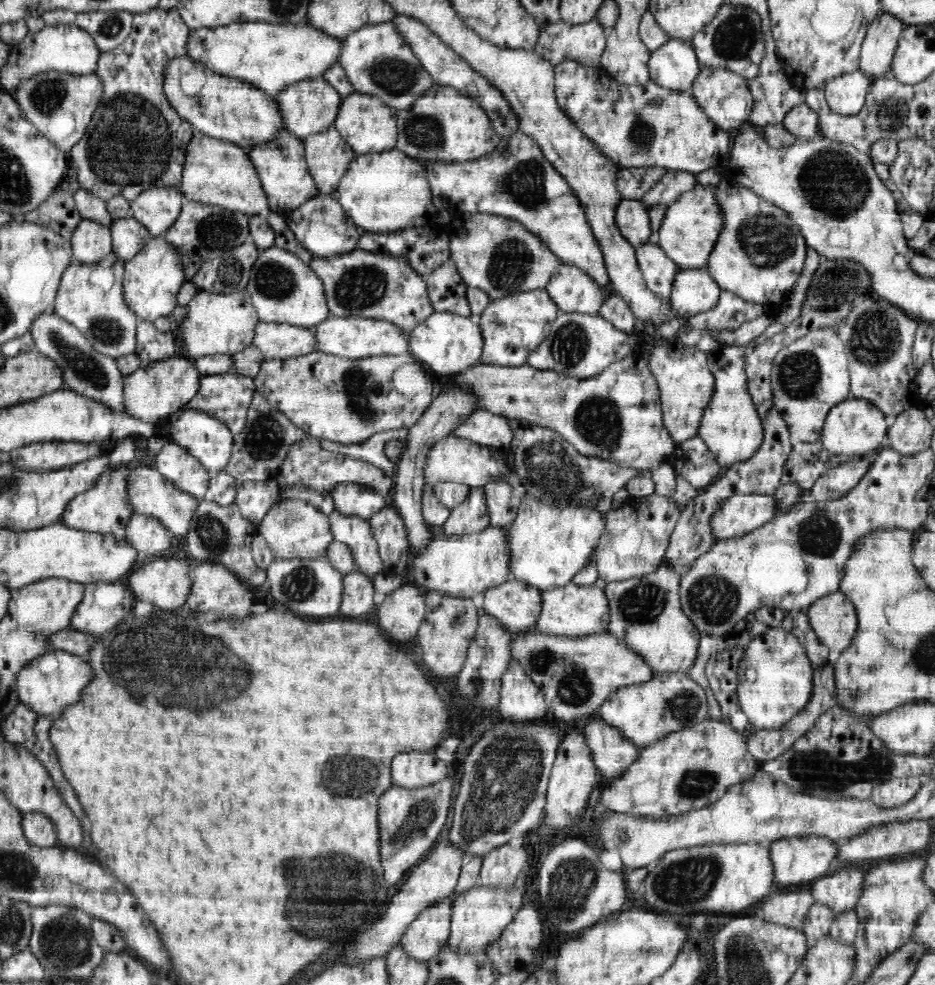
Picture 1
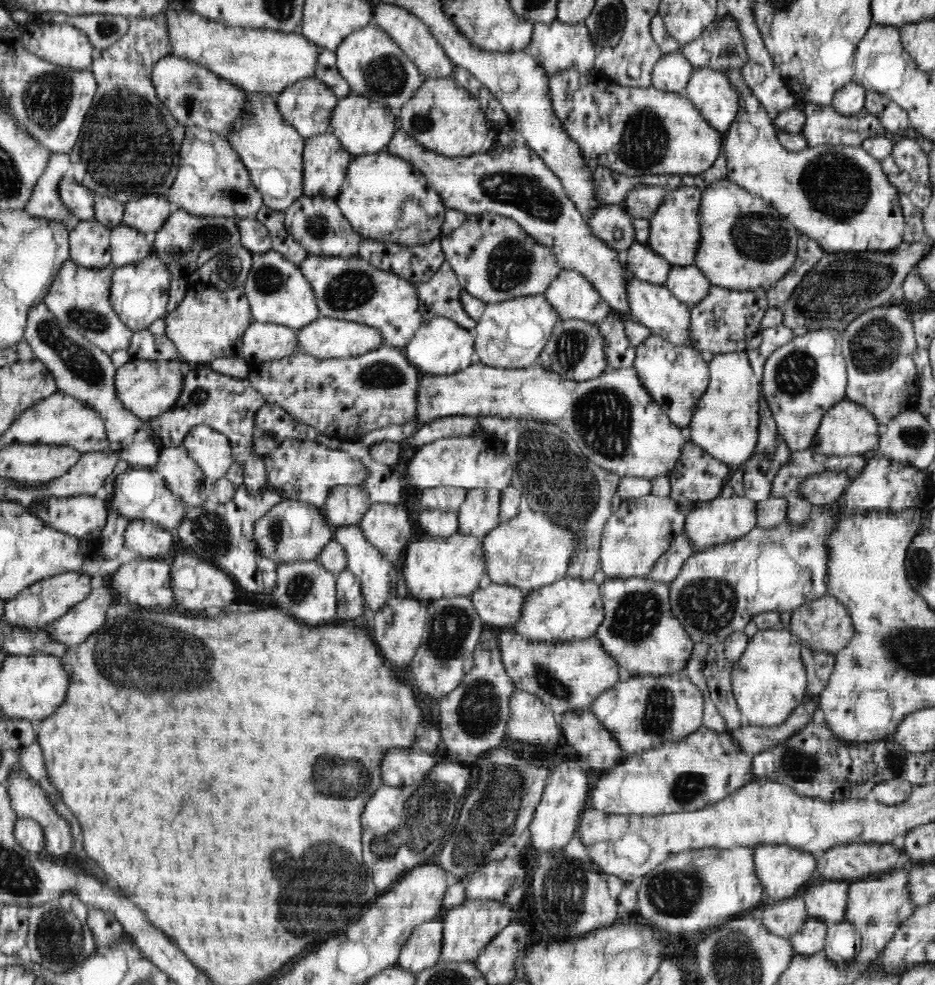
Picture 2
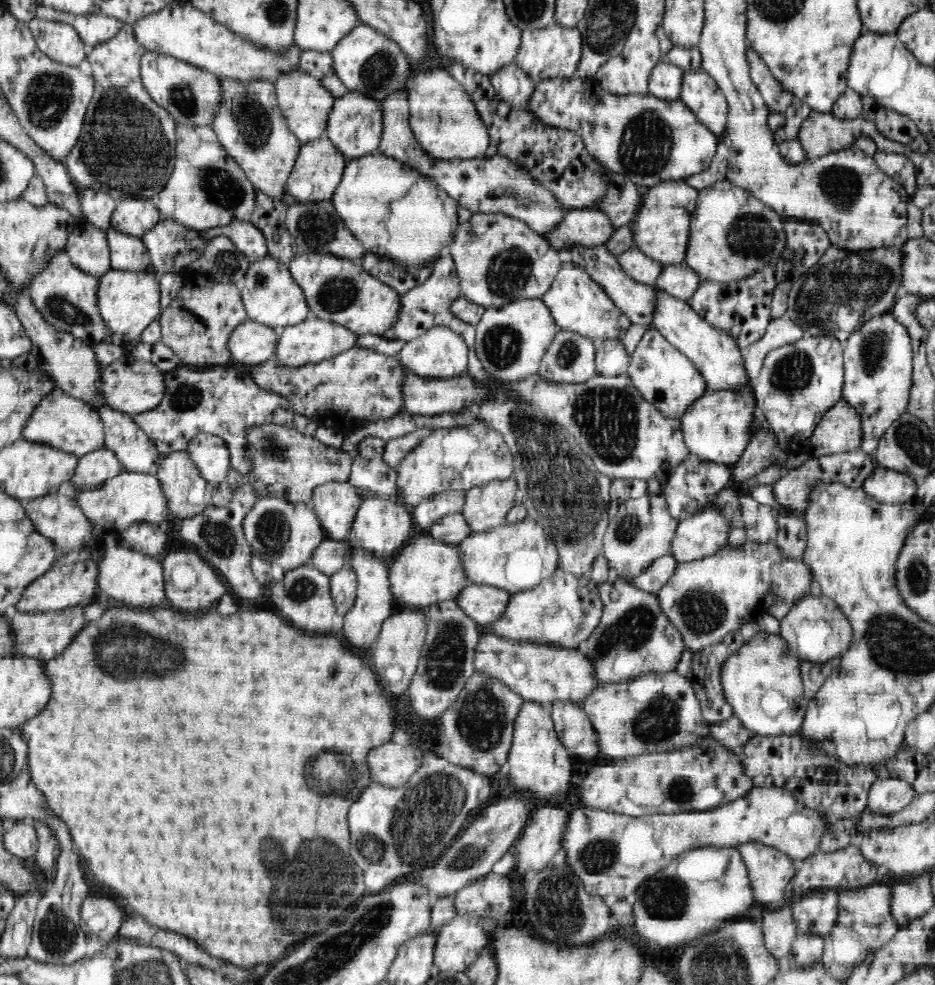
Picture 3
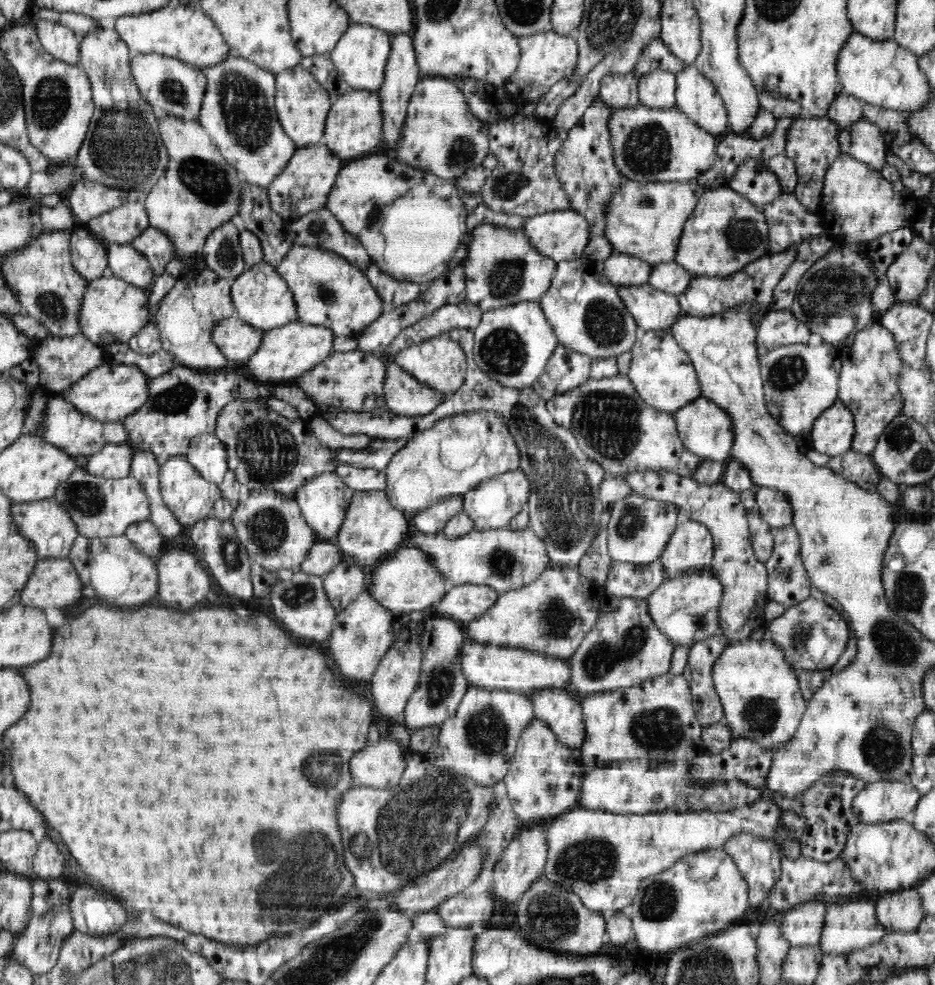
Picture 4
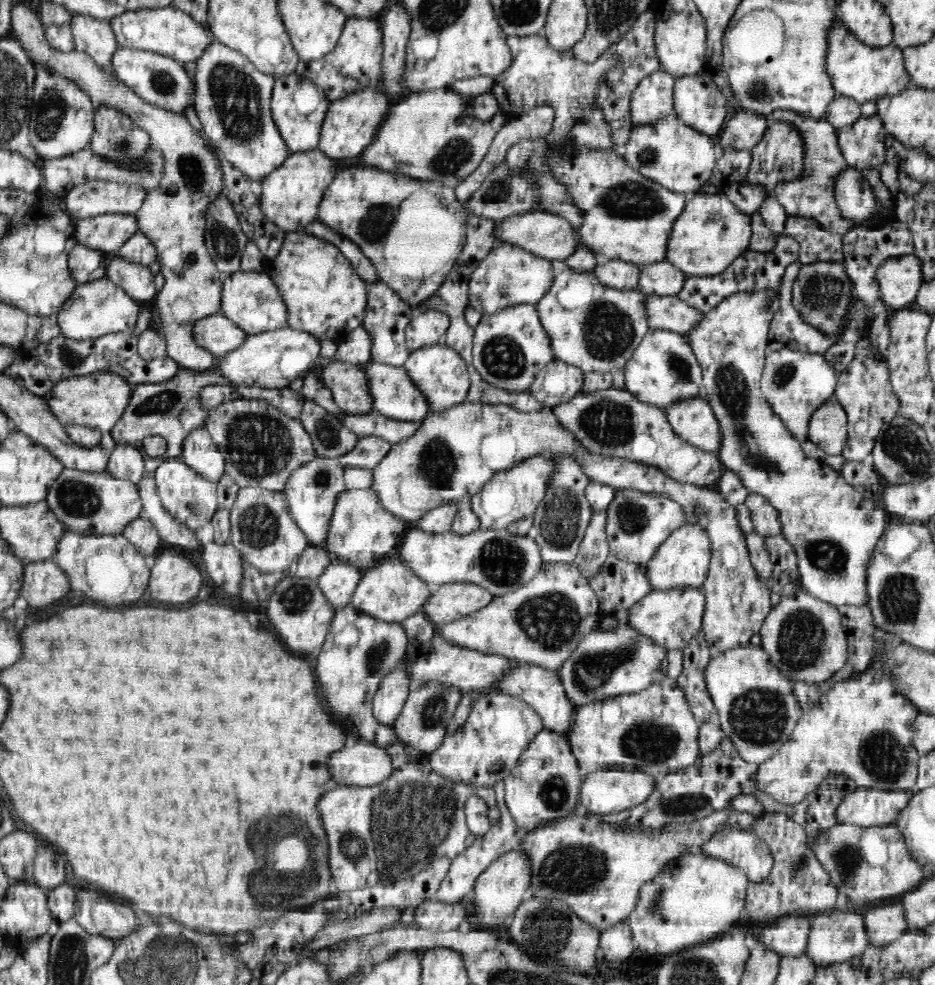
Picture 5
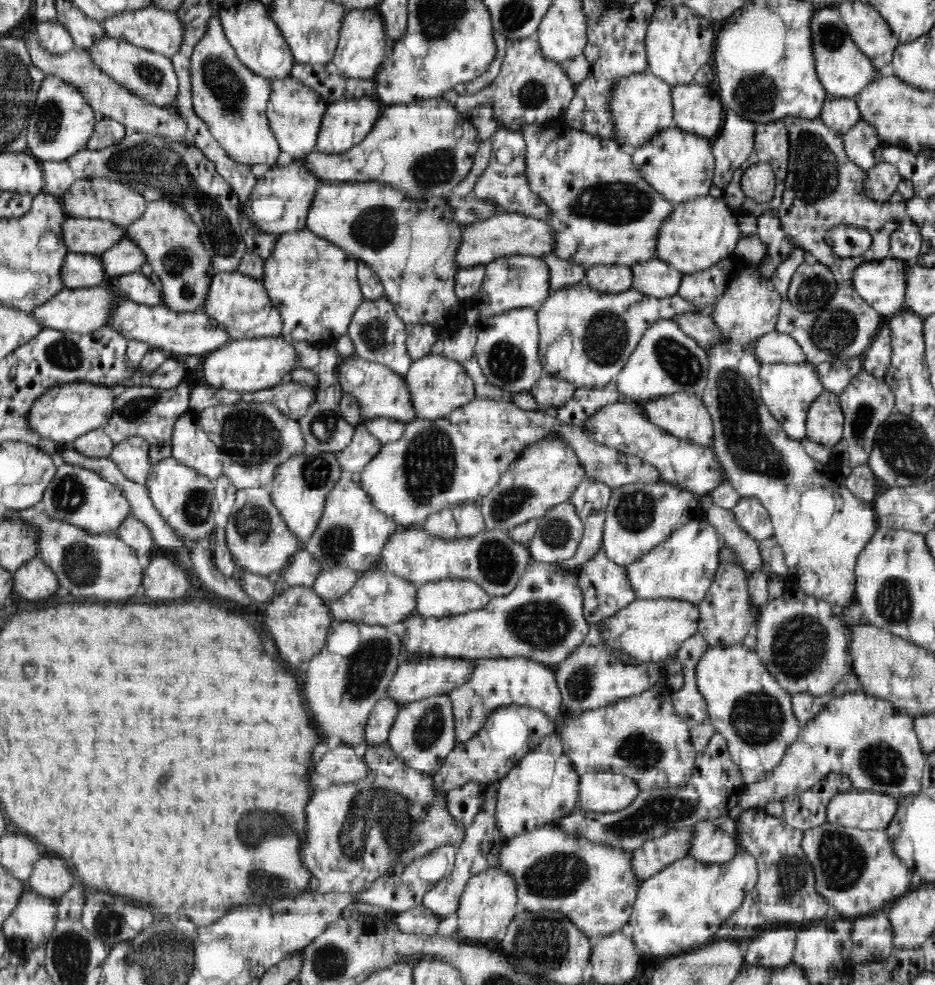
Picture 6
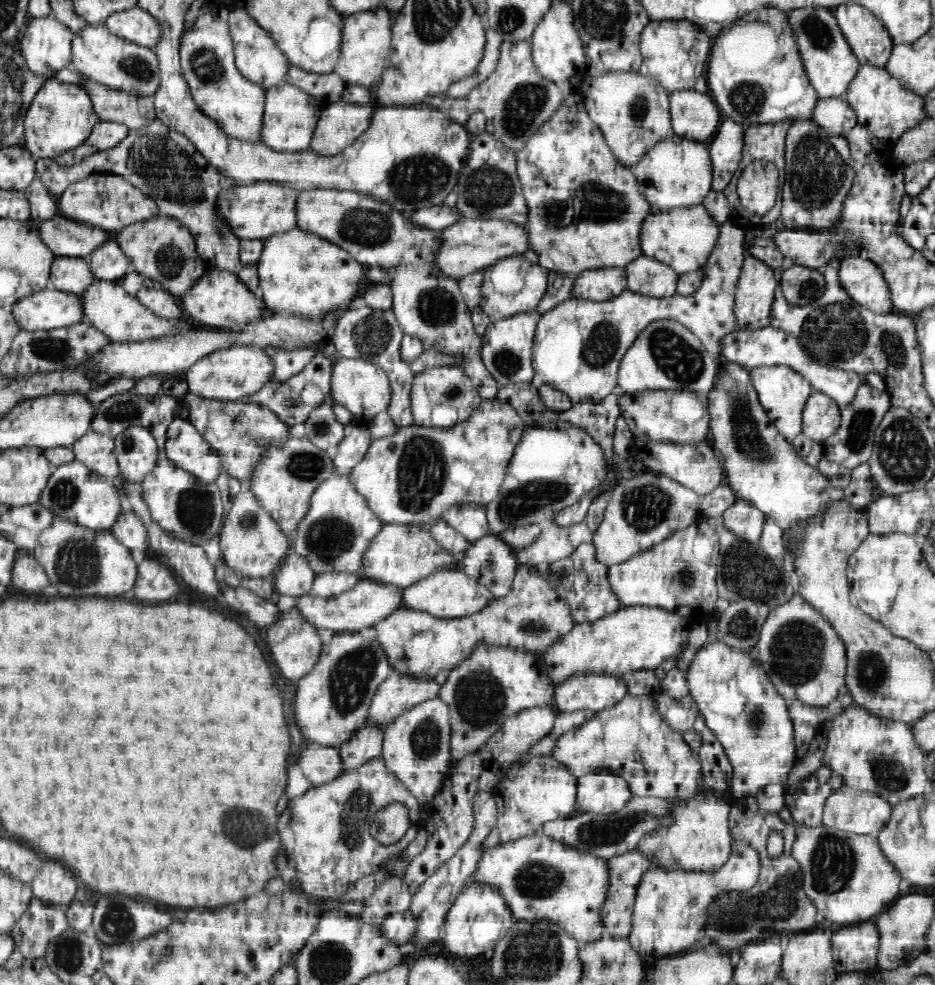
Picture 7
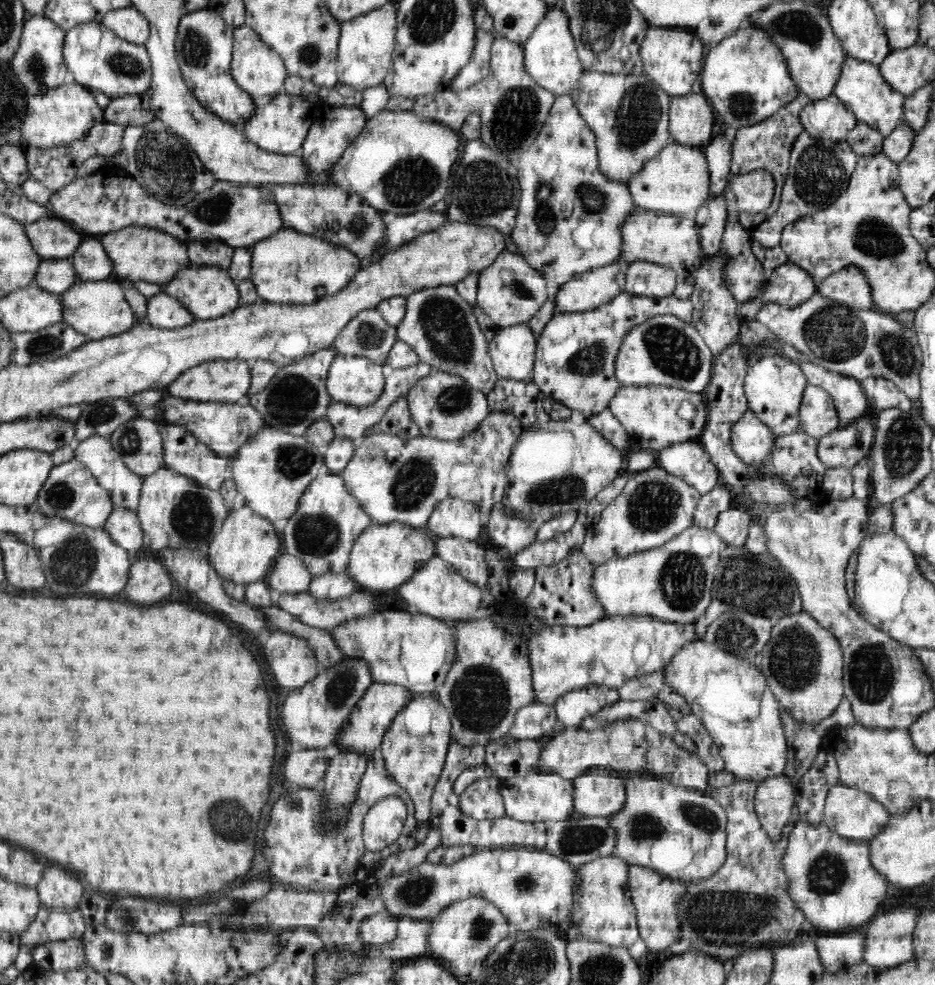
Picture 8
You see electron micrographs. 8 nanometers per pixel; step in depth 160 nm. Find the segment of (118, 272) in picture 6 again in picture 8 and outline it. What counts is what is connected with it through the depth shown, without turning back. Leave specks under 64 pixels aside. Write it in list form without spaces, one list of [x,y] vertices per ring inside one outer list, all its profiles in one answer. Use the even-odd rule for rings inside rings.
[[[96,239],[82,240],[76,252],[69,257],[79,281],[104,281],[114,277],[113,263]]]

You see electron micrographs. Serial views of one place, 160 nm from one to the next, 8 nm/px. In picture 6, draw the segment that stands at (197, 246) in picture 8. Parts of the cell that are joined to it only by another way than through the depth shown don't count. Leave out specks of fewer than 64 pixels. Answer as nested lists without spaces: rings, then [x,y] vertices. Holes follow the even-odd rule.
[[[135,132],[125,136],[120,144],[103,149],[84,148],[62,162],[41,161],[44,192],[63,196],[78,179],[106,177],[131,185],[140,196],[151,200],[168,200],[184,209],[201,232],[203,245],[210,255],[215,272],[236,272],[241,258],[247,253],[241,233],[241,217],[236,196],[229,182],[216,170],[215,164],[195,144],[192,134],[184,140],[171,140],[160,133]]]

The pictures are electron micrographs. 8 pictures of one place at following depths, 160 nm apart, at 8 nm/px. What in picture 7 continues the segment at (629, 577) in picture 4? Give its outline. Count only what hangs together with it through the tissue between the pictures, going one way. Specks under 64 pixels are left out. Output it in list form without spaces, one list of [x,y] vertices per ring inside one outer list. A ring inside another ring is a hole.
[[[592,541],[580,545],[568,558],[549,566],[546,579],[550,587],[568,602],[574,622],[591,623],[622,608],[620,600],[613,594],[612,587],[608,584],[608,568],[608,565],[596,559]]]

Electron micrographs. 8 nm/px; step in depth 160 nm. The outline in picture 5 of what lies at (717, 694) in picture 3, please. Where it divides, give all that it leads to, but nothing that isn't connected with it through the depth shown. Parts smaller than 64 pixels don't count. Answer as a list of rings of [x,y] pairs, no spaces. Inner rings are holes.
[[[698,633],[686,648],[683,648],[683,668],[676,679],[699,725],[716,720],[717,717],[716,705],[710,698],[704,680],[704,668],[708,666],[709,660],[714,655],[708,641],[704,638],[704,633]]]

